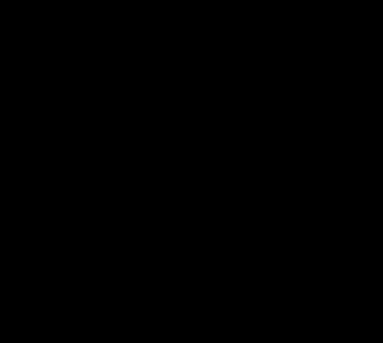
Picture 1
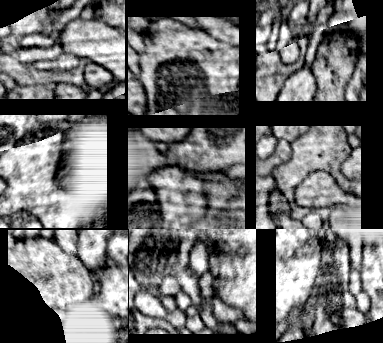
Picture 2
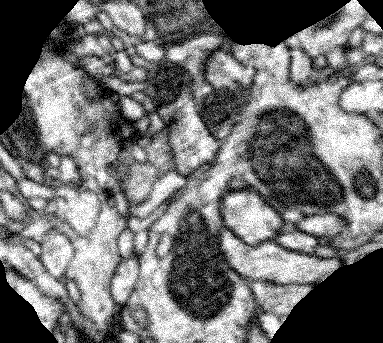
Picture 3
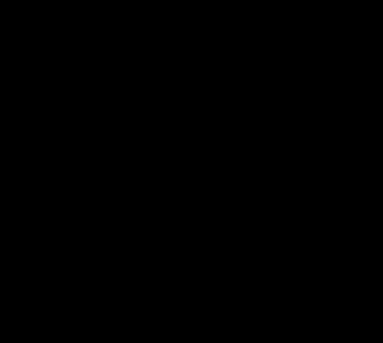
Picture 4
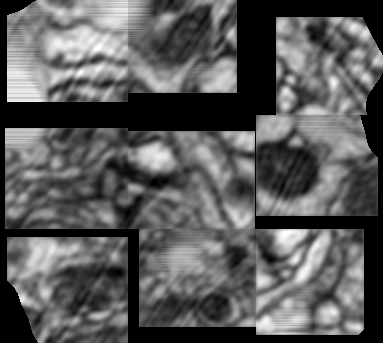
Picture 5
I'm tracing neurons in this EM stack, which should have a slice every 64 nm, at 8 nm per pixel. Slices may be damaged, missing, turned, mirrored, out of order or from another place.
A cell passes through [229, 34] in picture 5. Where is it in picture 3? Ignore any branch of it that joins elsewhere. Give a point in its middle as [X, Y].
[325, 226]

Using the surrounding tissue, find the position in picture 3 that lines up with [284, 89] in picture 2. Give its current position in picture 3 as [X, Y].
[133, 280]

